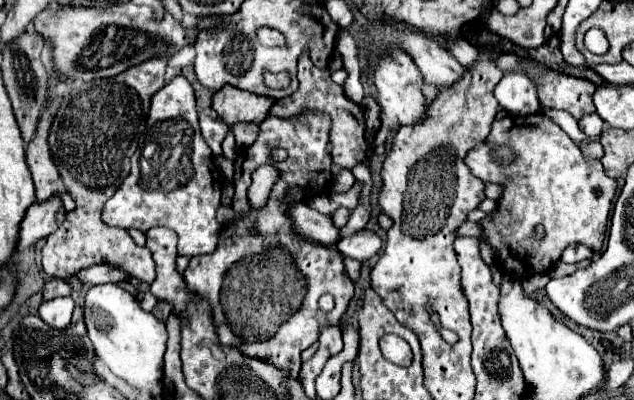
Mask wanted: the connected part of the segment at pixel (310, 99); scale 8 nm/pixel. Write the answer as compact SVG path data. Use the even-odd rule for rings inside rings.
M301 54L299 56L299 88L295 94L277 100L271 108L269 108L269 116L277 116L277 118L289 118L289 116L301 116L303 108L315 110L315 112L323 112L331 118L331 130L329 130L329 140L333 144L333 162L341 168L353 170L353 166L361 164L367 160L367 150L369 144L365 140L365 118L363 118L363 108L359 108L357 104L353 104L351 100L345 98L343 88L339 84L335 84L331 80L331 72L329 70L319 70L309 54Z

